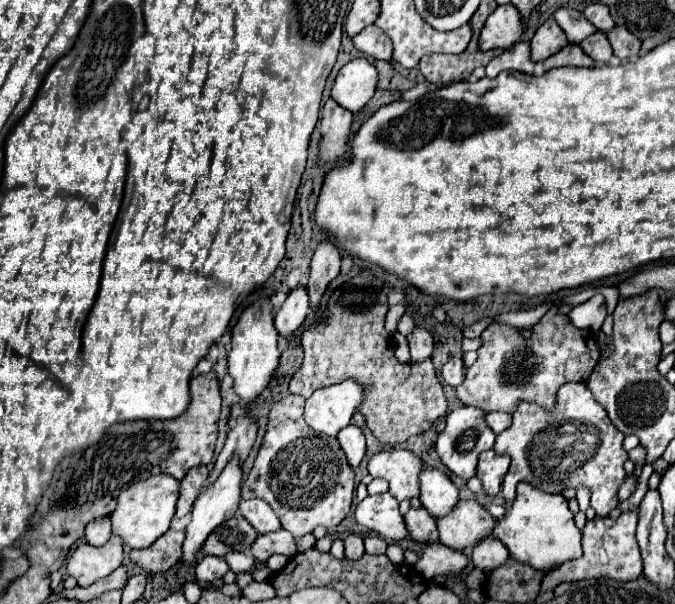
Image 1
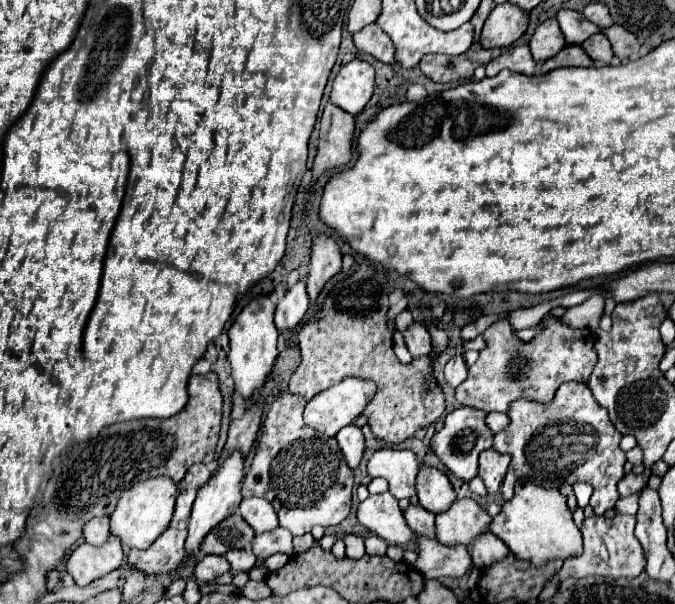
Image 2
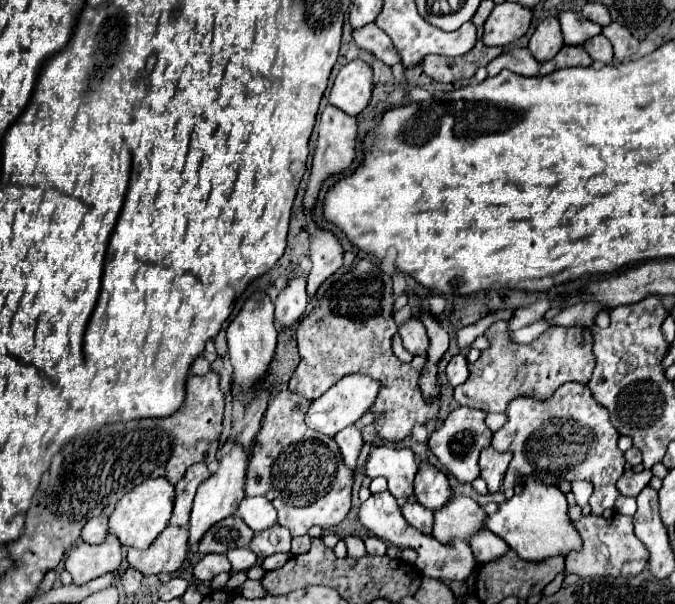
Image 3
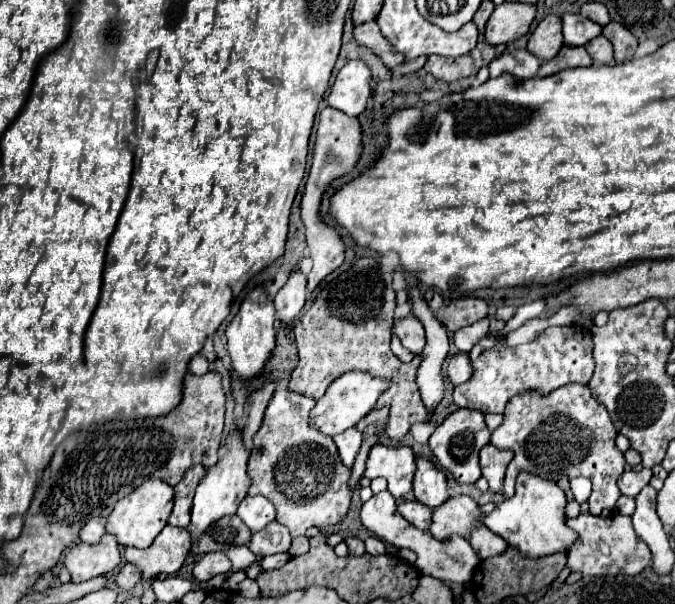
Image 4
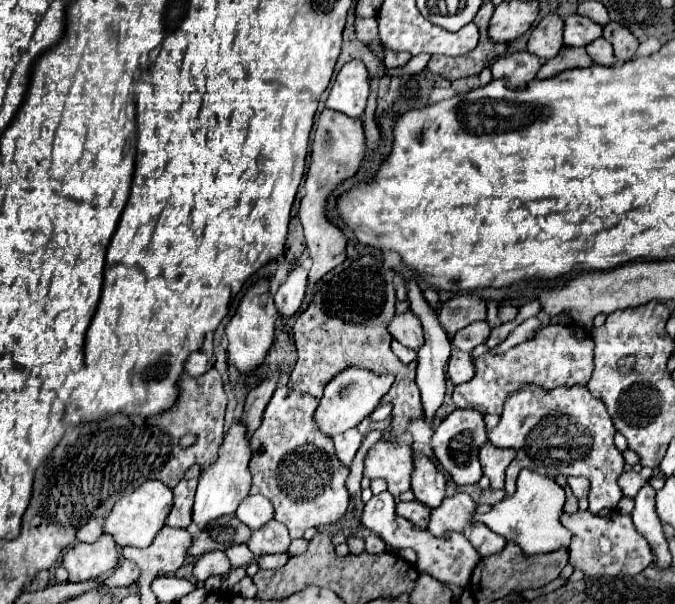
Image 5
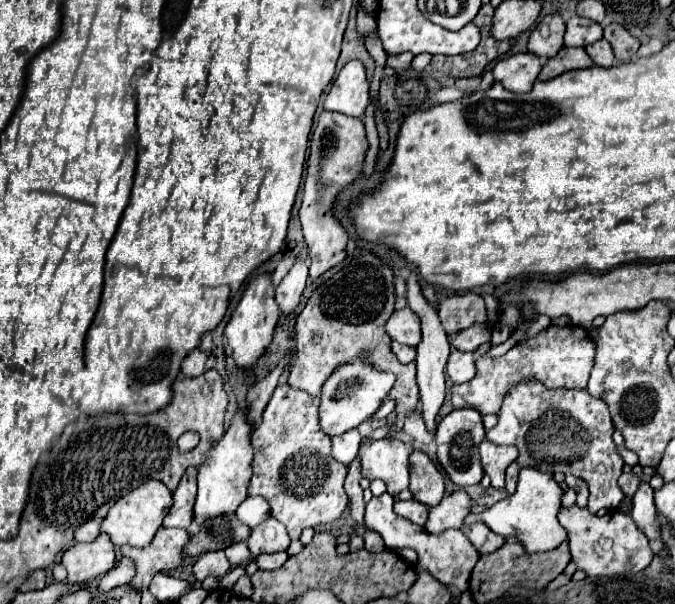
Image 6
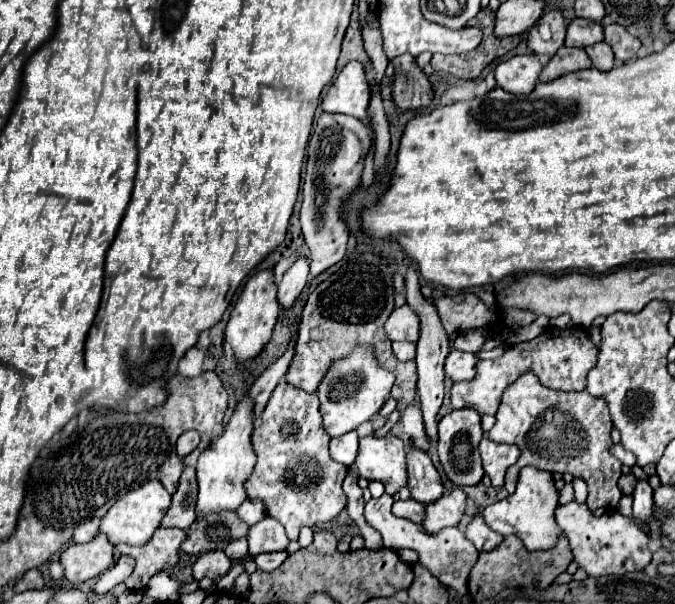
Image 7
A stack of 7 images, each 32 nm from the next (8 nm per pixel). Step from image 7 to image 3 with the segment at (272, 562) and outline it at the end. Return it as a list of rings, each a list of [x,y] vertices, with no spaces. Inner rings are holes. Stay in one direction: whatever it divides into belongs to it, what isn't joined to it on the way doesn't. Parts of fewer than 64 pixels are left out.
[[[272,554],[272,556],[264,558],[262,566],[264,566],[266,570],[276,570],[276,568],[284,566],[288,560],[290,560],[290,554]]]

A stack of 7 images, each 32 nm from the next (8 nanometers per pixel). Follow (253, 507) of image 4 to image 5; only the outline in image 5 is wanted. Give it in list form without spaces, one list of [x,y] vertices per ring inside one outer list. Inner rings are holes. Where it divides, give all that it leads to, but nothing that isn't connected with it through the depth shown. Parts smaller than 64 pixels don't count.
[[[248,496],[240,502],[236,516],[250,528],[262,528],[270,518],[274,518],[274,508],[264,496]]]

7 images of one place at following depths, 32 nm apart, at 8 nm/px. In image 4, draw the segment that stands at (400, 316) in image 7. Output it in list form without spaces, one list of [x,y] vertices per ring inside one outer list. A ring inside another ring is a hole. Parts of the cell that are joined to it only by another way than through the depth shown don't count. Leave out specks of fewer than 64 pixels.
[[[406,316],[402,320],[394,322],[394,334],[402,340],[404,348],[408,348],[412,354],[418,354],[420,350],[424,350],[426,344],[426,334],[424,334],[424,326],[420,324],[420,320],[416,316]]]

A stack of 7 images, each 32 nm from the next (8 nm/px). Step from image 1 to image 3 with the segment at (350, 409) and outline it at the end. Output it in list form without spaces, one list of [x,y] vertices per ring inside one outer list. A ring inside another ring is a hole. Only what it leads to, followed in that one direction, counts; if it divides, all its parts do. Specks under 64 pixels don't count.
[[[348,374],[342,380],[338,380],[332,388],[328,388],[320,398],[312,400],[308,412],[306,412],[306,424],[312,430],[318,430],[326,436],[336,436],[342,428],[354,424],[374,402],[376,394],[380,390],[380,384],[368,376],[358,376],[358,374]]]

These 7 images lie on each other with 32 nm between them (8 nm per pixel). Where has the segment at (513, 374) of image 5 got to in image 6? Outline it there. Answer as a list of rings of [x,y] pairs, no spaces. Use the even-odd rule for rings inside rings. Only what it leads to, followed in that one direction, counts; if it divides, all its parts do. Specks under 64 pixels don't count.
[[[552,324],[534,338],[516,344],[500,358],[480,356],[476,360],[476,376],[452,388],[452,404],[454,408],[474,408],[480,414],[498,414],[504,396],[522,380],[536,380],[546,388],[584,388],[594,366],[594,350],[596,344],[584,328]]]

